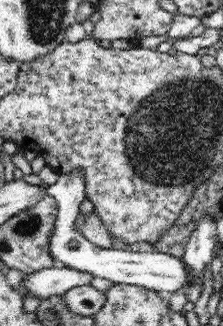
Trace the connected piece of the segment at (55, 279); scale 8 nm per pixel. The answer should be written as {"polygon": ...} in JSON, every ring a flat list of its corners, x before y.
{"polygon":[[69,267,48,268,29,273,22,279,22,297,50,299,63,295,74,287,88,285,94,278,91,273,70,269]]}

